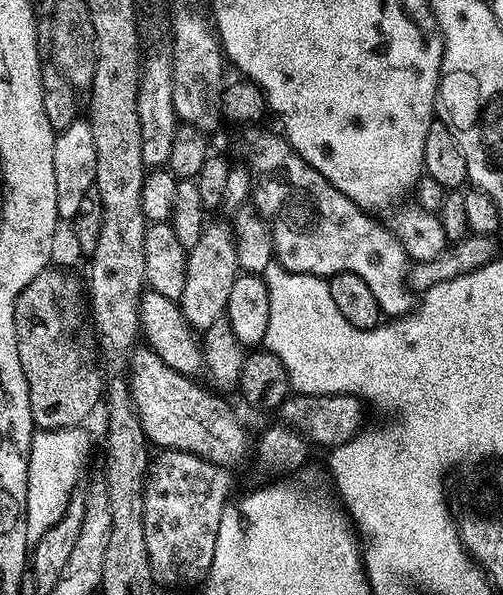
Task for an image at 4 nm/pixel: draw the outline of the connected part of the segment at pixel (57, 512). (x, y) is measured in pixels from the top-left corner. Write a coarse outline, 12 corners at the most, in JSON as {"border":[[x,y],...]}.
{"border":[[82,427],[36,431],[27,455],[27,539],[64,513]]}

